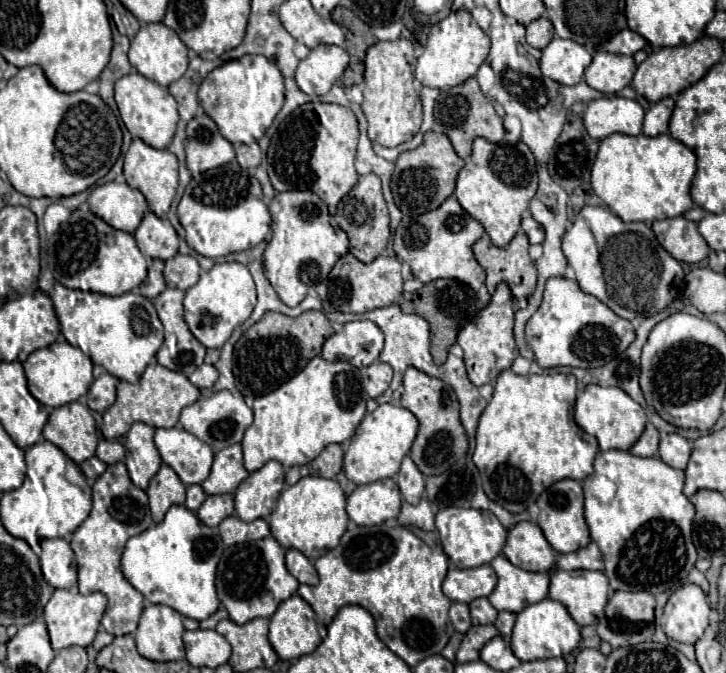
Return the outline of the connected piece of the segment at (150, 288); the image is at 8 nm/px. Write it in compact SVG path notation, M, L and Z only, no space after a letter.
M153 259L148 268L147 279L141 283L141 295L153 299L165 289L163 271L164 262L161 259Z

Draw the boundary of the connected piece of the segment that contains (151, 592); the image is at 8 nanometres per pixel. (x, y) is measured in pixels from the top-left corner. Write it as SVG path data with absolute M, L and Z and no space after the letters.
M171 505L159 525L127 541L121 557L123 575L147 601L169 605L181 615L197 621L207 619L219 607L215 593L215 571L221 559L219 551L223 551L219 539L219 531L207 527L185 505Z

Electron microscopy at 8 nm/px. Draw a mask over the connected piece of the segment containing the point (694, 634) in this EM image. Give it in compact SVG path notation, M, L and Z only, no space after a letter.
M683 585L677 589L663 613L663 631L667 637L681 643L697 643L709 627L707 595L697 585Z

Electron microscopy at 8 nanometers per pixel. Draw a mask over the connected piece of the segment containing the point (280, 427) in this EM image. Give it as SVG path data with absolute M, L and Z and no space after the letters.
M313 357L307 367L277 391L261 395L253 403L255 421L241 441L245 467L249 473L261 469L267 461L279 461L283 467L311 463L327 445L349 441L365 417L367 393L361 385L359 369L347 361L325 361Z

